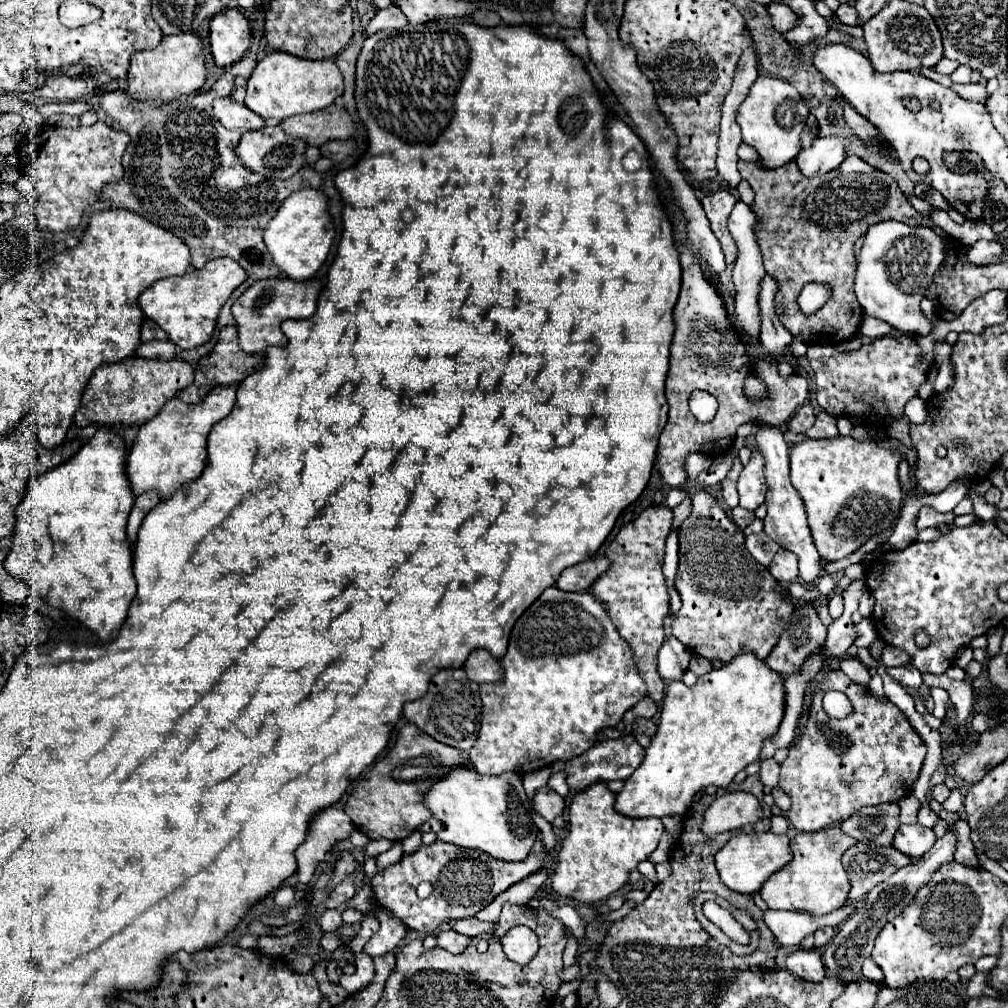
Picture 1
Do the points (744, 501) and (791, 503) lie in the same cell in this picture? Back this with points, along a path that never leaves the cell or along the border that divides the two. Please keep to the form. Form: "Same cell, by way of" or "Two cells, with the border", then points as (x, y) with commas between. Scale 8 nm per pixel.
Two cells, with the border (753, 447), (759, 450), (759, 453), (761, 453), (764, 459), (763, 471), (765, 481), (768, 487), (764, 503)

